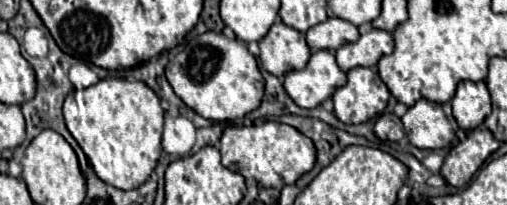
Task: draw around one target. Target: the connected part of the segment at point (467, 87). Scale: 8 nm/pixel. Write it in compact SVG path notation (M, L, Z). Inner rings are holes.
M459 82L451 106L455 120L463 130L481 126L483 120L491 114L491 96L485 82Z

